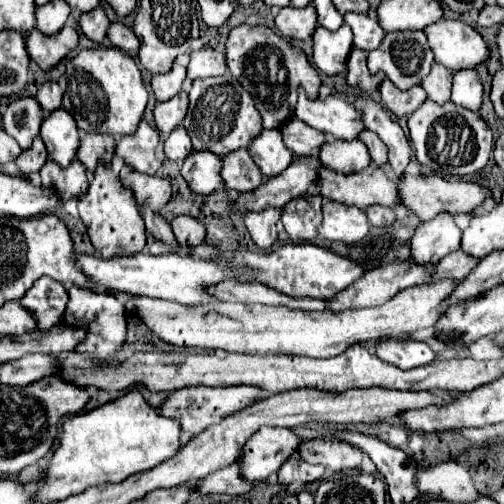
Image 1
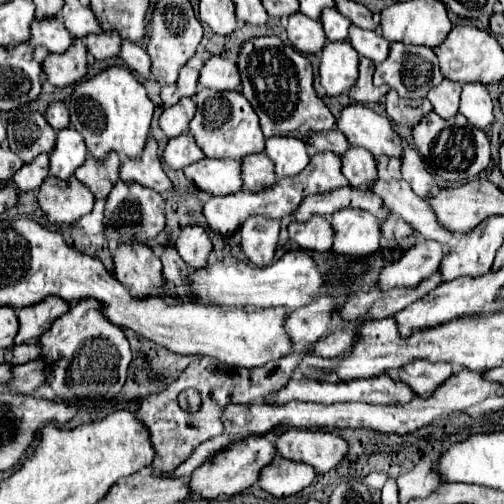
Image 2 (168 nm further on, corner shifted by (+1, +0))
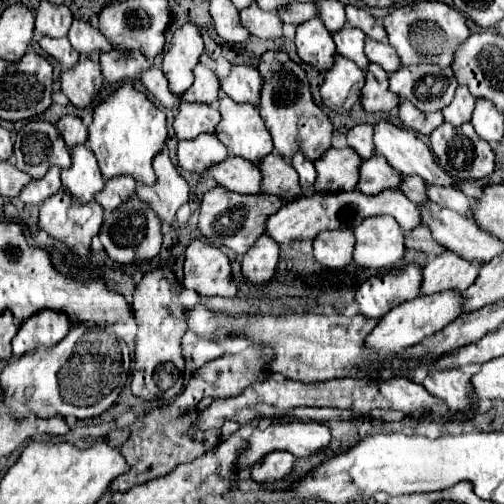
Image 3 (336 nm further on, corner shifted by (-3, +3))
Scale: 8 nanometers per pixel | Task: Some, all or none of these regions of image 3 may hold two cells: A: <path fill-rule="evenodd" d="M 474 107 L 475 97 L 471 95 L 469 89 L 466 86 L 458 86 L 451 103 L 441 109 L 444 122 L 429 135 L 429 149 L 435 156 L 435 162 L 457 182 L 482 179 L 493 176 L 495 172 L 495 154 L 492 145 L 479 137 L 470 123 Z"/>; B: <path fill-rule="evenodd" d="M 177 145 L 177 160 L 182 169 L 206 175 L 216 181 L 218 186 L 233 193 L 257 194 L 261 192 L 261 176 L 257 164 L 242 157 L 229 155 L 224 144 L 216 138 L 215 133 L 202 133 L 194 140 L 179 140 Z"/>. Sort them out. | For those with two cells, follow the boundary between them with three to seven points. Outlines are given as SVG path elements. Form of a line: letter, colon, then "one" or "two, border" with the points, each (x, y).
A: two, border (444, 120), (454, 125), (459, 125), (466, 121), (469, 122)
B: two, border (229, 155), (210, 164), (202, 172), (203, 174)

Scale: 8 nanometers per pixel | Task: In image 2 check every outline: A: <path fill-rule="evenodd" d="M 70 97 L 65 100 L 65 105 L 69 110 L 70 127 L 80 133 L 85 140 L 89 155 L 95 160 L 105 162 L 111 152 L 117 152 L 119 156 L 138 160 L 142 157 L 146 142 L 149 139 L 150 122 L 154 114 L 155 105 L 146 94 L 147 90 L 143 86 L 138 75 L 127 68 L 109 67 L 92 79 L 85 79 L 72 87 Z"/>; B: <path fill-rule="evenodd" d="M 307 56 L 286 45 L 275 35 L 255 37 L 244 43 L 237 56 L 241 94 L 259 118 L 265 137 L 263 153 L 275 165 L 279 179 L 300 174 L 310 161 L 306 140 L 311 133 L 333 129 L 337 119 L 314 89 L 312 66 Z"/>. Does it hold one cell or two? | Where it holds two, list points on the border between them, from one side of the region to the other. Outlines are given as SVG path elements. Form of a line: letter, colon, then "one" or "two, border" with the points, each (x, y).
A: one
B: two, border (265, 139), (272, 136), (290, 134), (303, 139)

